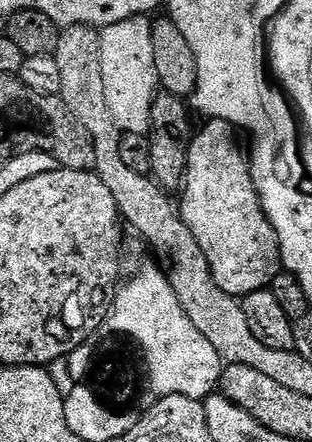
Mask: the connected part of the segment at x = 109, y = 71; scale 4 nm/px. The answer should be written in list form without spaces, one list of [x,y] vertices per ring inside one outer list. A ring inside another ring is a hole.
[[[148,17],[123,20],[100,31],[101,59],[103,60],[103,92],[111,108],[111,116],[117,127],[127,133],[150,133],[153,121],[151,108],[159,93],[153,22]]]

